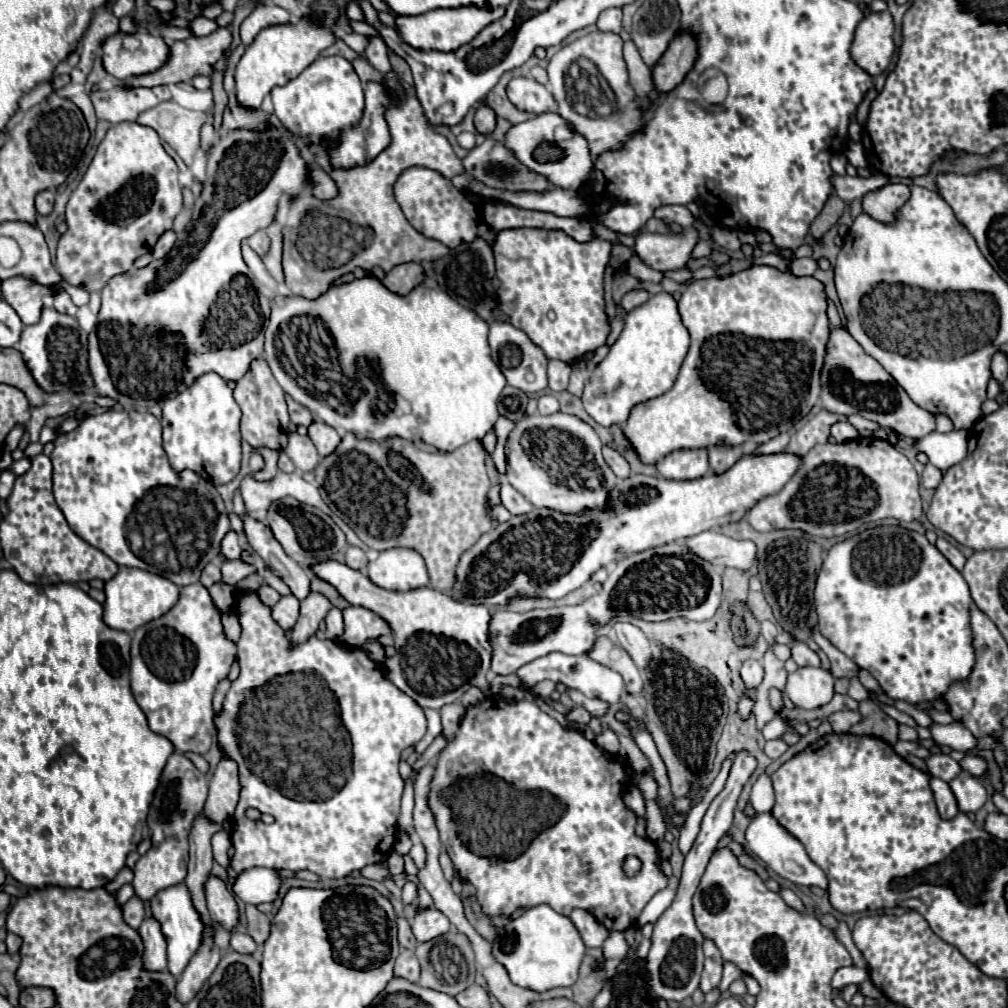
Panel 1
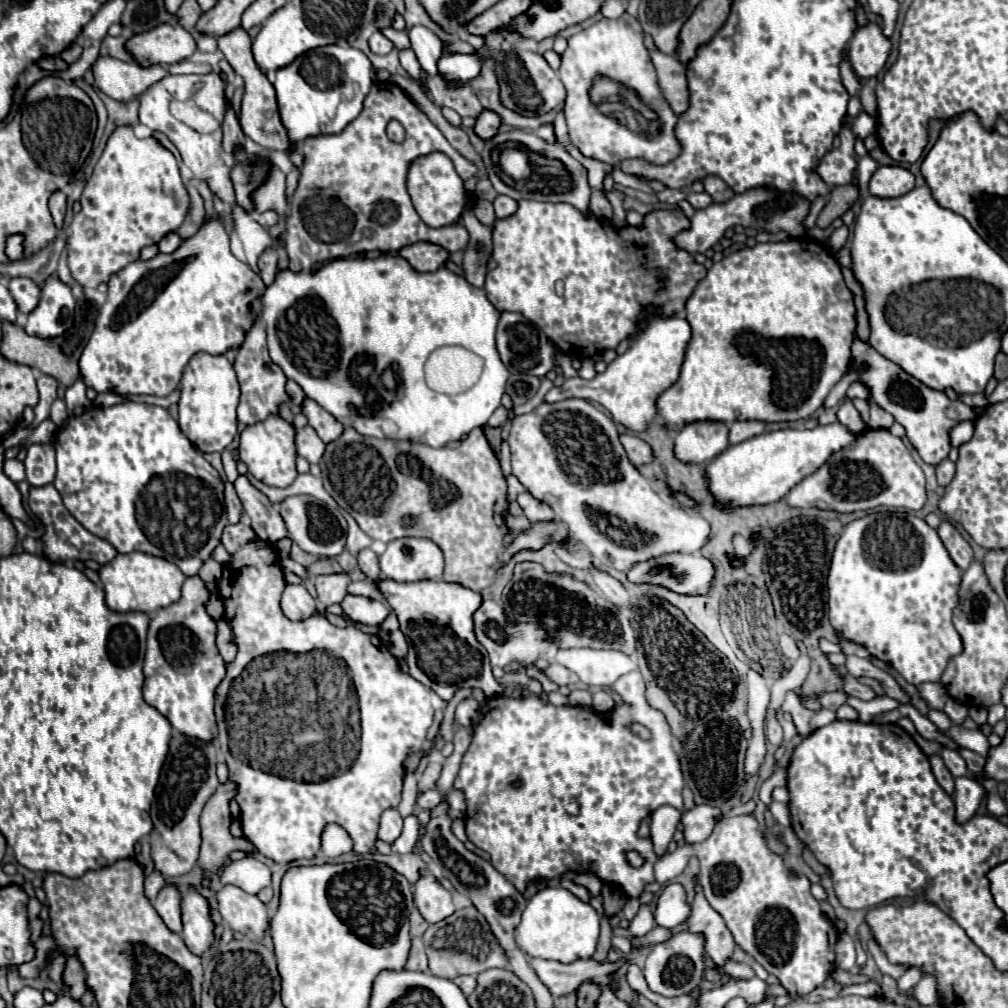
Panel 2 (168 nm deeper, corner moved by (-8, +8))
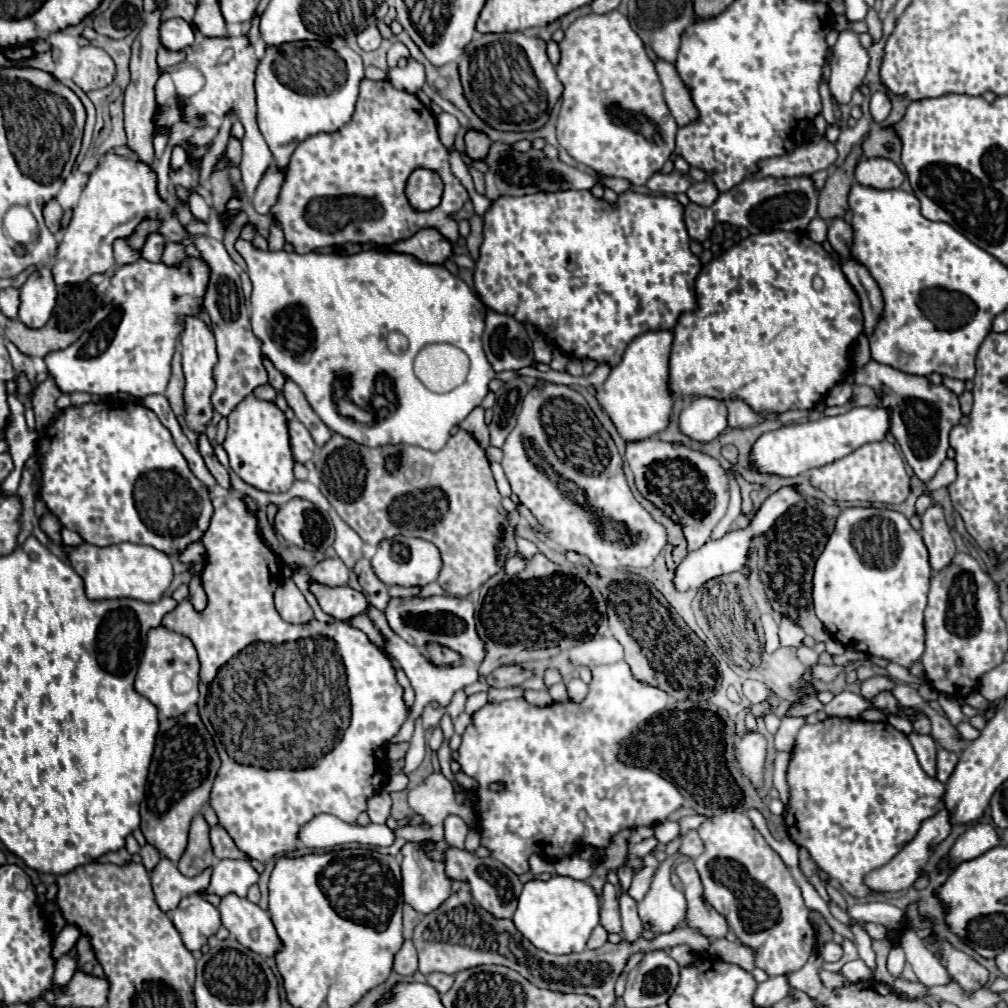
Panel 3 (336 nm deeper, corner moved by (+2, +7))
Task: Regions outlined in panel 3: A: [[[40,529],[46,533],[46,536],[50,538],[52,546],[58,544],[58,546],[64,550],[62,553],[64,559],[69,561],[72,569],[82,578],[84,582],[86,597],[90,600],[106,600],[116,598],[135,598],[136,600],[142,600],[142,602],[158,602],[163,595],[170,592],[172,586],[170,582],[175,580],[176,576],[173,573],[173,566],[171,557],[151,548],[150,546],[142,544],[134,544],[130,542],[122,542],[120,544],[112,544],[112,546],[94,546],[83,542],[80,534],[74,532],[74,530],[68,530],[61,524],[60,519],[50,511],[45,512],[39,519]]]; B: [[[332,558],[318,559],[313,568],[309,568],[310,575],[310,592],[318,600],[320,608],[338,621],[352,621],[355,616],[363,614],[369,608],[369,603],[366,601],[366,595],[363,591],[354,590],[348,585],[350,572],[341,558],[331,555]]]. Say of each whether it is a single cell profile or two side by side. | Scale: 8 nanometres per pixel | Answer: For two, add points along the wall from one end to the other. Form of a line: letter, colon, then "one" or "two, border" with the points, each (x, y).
A: two, border (62, 525), (59, 532), (61, 539), (67, 545), (82, 543)
B: two, border (310, 577), (331, 586), (347, 585)

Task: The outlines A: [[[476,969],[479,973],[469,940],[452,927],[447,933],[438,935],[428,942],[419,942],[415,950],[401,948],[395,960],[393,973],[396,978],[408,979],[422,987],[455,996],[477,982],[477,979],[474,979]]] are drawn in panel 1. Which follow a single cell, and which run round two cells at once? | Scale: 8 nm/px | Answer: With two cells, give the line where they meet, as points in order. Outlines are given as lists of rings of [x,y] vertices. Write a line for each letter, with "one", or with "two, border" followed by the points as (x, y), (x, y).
A: two, border (415, 950), (415, 957), (420, 968), (420, 976), (417, 982)

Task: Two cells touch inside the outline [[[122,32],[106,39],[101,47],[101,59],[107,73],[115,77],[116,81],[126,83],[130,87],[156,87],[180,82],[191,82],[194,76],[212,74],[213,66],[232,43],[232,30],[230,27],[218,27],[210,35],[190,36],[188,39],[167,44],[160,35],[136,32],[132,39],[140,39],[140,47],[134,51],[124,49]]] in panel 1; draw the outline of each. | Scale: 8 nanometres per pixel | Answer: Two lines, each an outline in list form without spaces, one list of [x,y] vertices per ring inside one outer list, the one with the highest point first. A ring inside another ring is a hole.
[[[218,27],[213,33],[203,37],[190,36],[188,39],[171,42],[169,46],[171,53],[168,62],[162,68],[158,69],[158,71],[153,71],[153,73],[130,78],[126,84],[130,87],[156,87],[158,85],[191,82],[194,76],[198,74],[209,76],[212,74],[214,64],[224,56],[231,43],[232,30],[230,27]]]
[[[118,32],[101,47],[103,65],[116,81],[126,83],[130,78],[158,71],[168,62],[170,45],[160,35],[136,32],[132,39],[140,39],[140,47],[134,51],[124,49],[122,38],[124,34]]]

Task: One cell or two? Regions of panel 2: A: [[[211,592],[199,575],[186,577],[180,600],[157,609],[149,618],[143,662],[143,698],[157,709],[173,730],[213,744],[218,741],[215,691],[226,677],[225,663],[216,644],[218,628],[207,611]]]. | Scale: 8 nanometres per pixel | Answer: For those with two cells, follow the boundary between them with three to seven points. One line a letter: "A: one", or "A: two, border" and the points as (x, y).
A: one

